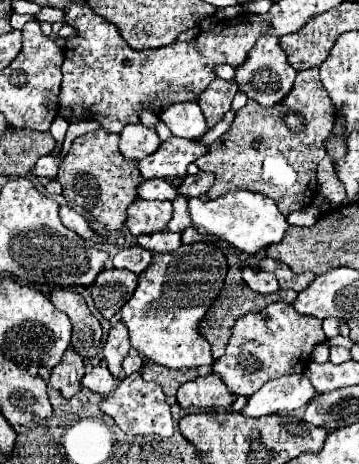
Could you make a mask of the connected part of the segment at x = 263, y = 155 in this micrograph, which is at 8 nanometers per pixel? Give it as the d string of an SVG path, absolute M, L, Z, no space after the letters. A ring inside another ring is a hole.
M317 68L297 72L295 86L281 106L265 108L253 100L247 100L245 108L235 114L231 130L211 144L209 154L195 162L201 170L215 174L215 182L207 196L217 198L231 188L243 188L275 200L283 216L307 208L317 196L315 174L325 156L325 140L331 136L335 114L333 102L329 100L325 88L321 88ZM283 110L299 110L307 120L305 130L293 134L281 118Z

